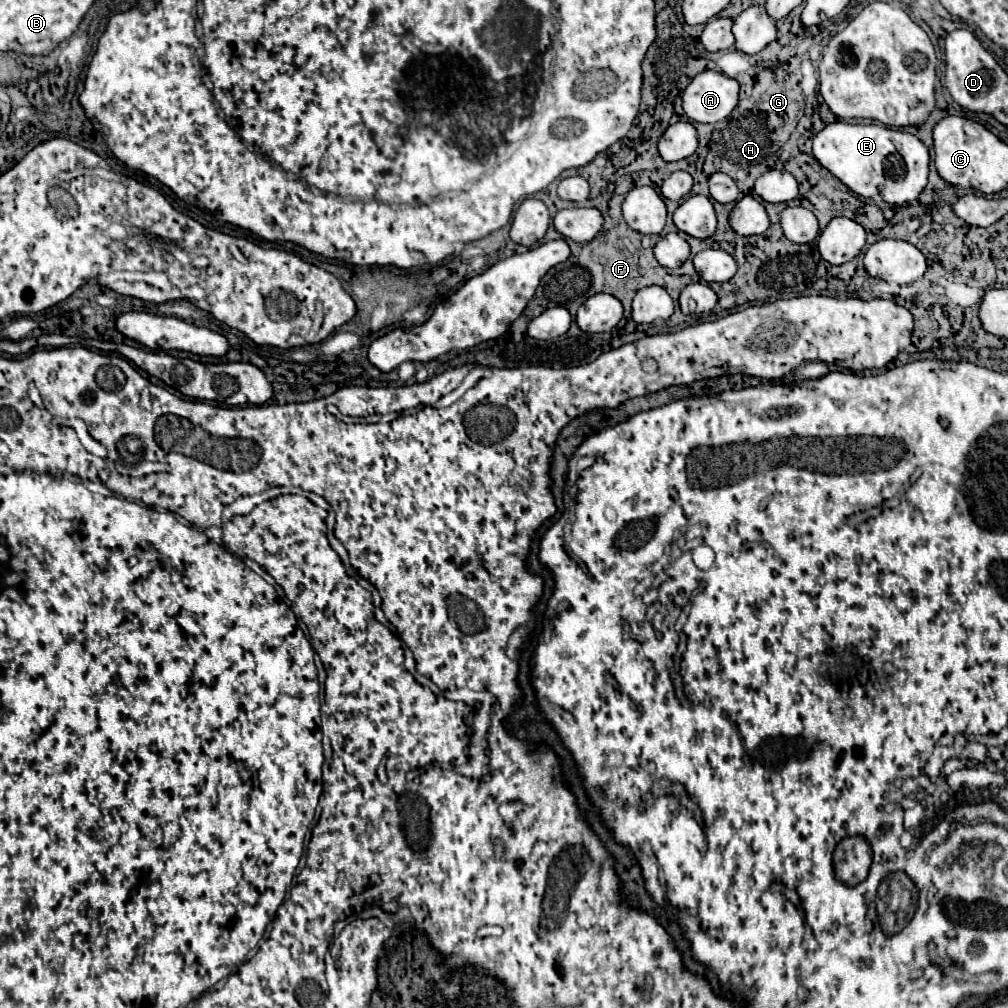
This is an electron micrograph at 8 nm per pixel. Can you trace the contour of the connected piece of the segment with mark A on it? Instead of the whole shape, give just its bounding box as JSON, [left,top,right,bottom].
[682,71,740,123]

